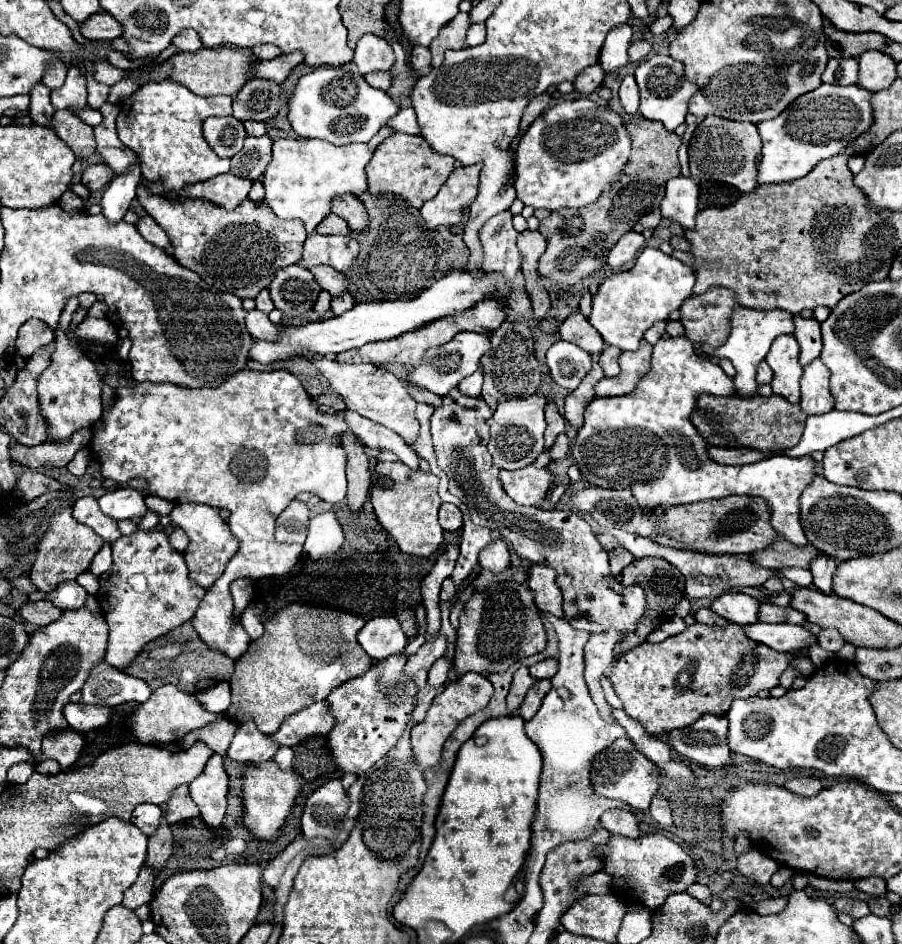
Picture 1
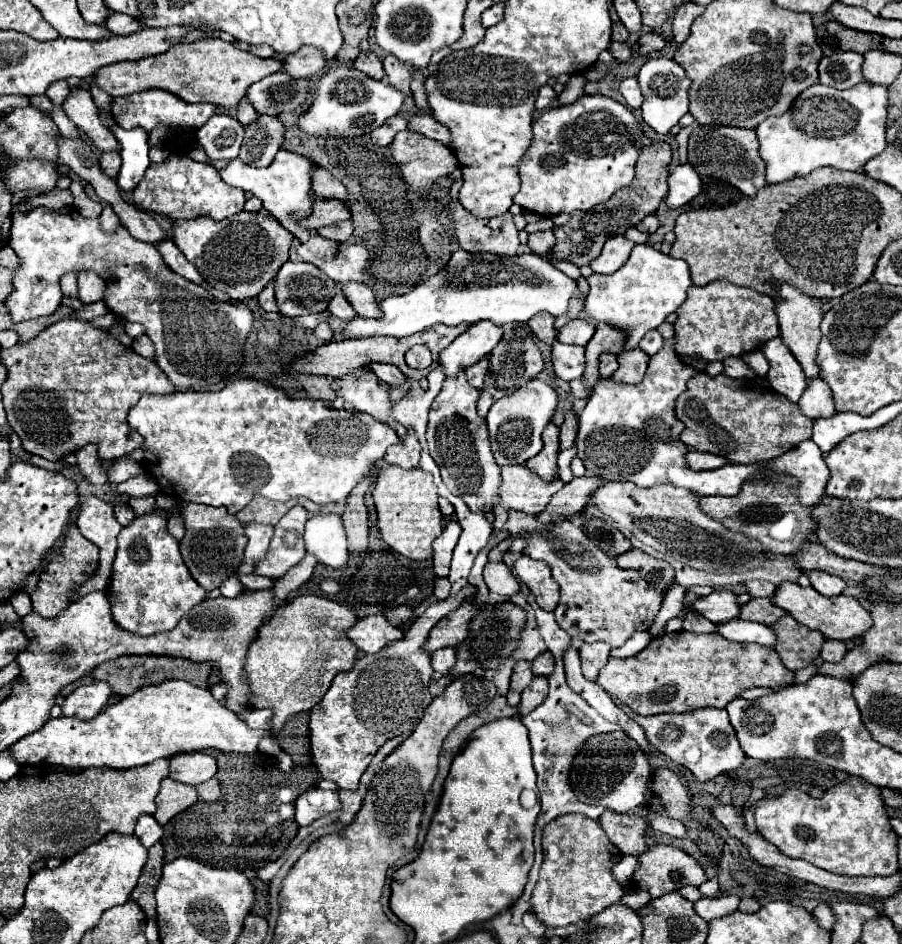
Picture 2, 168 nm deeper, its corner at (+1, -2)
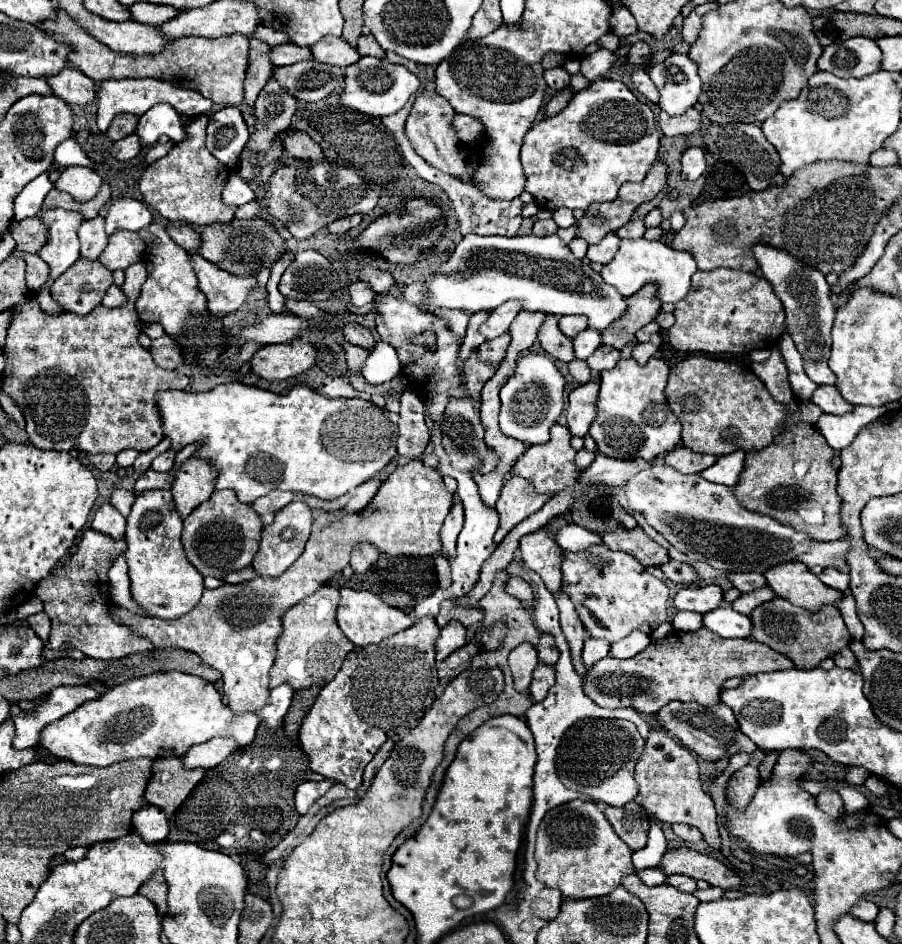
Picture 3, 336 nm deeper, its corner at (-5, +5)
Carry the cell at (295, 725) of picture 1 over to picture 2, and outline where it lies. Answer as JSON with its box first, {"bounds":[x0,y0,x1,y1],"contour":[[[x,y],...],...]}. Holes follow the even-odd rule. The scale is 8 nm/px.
{"bounds":[11,680,263,770],"contour":[[[167,680],[141,690],[107,706],[91,720],[51,718],[35,734],[11,746],[21,766],[63,766],[63,768],[115,768],[127,770],[159,758],[173,758],[181,752],[215,748],[221,752],[255,752],[263,730],[249,728],[237,714],[217,702],[207,688],[183,680]]]}

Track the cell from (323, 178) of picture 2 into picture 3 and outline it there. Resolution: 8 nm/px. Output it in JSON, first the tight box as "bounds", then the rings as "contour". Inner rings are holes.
{"bounds":[281,131,325,161],"contour":[[[289,131],[285,137],[281,137],[285,147],[285,157],[299,159],[299,161],[323,161],[325,155],[321,147],[305,133],[301,131]]]}

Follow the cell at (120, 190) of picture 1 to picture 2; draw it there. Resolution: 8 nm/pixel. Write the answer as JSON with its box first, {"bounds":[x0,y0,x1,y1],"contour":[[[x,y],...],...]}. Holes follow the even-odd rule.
{"bounds":[113,126,147,190],"contour":[[[119,126],[113,128],[115,138],[121,144],[121,158],[123,158],[123,166],[121,172],[117,176],[117,184],[121,190],[133,190],[145,170],[147,170],[147,132],[143,128],[133,128],[133,130],[123,130]]]}

